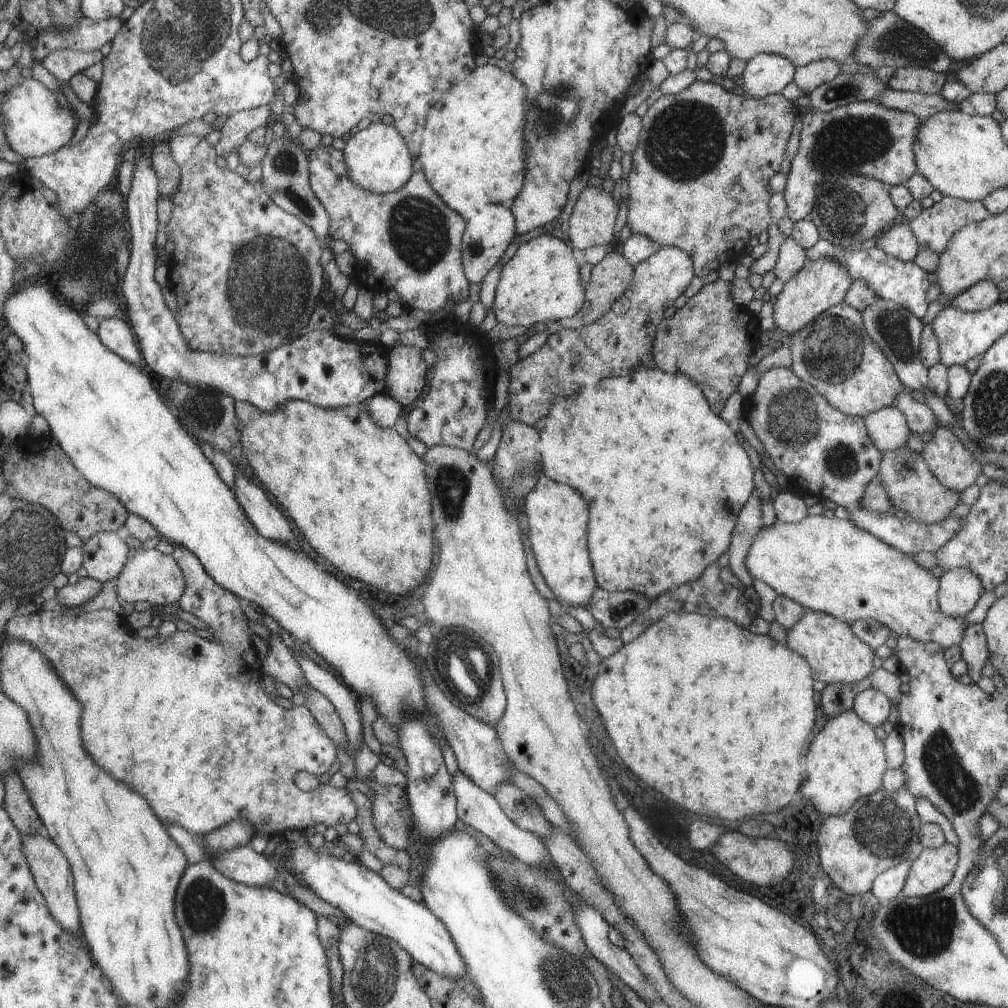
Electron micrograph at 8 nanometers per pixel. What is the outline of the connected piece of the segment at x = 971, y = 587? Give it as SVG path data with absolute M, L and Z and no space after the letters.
M953 567L939 578L939 607L947 616L964 617L983 592L982 582L968 568Z

